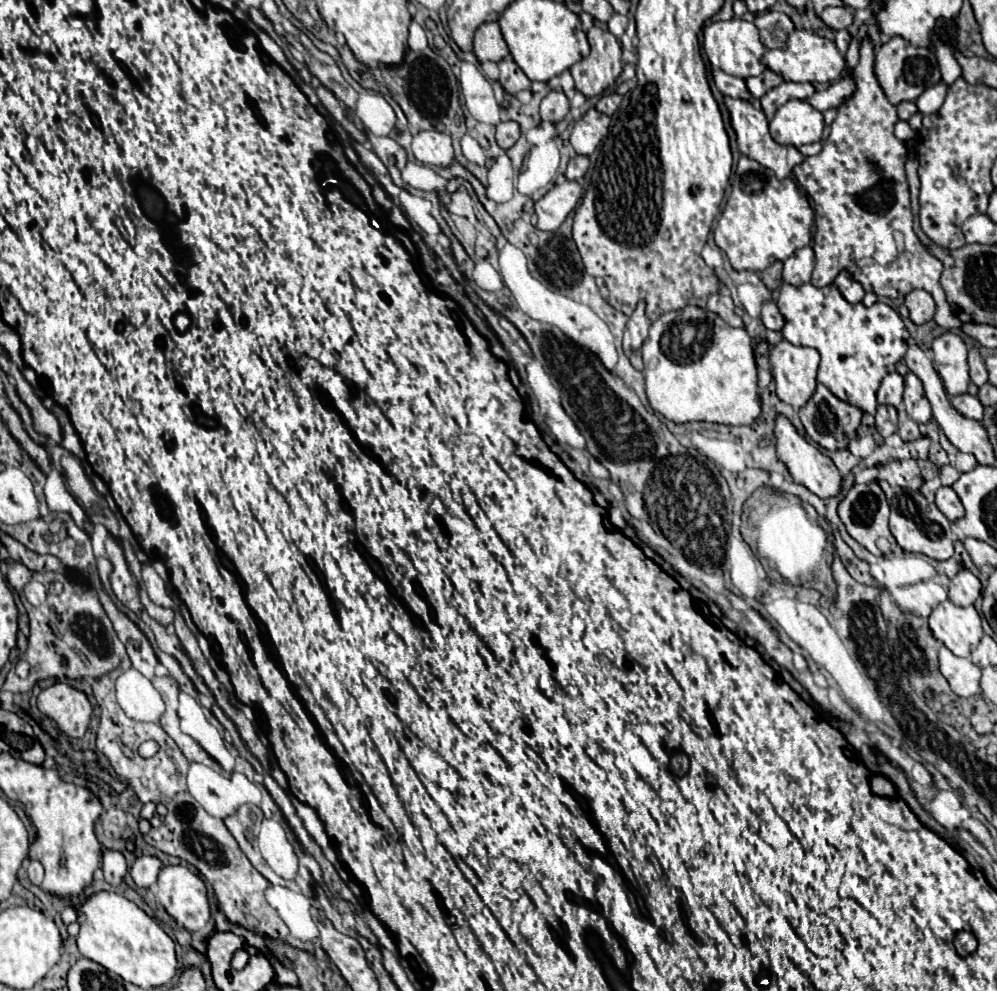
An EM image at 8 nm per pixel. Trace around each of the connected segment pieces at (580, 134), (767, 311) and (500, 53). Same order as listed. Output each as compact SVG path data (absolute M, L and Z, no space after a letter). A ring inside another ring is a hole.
M596 108L588 110L580 120L576 120L574 130L570 134L570 144L580 156L590 156L598 144L602 142L604 134L608 134L610 118L596 112Z
M764 302L764 308L762 308L762 322L768 330L774 330L774 332L780 332L784 328L784 316L780 314L778 306L774 302Z
M498 22L482 24L476 30L476 36L474 36L474 54L476 54L478 62L488 62L488 60L500 62L502 58L508 56L508 46L506 46L506 42L502 38Z

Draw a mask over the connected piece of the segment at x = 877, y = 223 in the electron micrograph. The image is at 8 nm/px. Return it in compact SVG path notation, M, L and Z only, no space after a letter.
M868 38L860 44L860 62L852 70L856 90L854 94L838 106L838 116L832 122L832 132L818 156L806 158L794 168L794 178L806 196L814 204L814 222L816 234L812 240L812 250L816 254L816 266L812 272L812 284L824 288L834 284L840 272L850 272L850 276L862 284L866 292L886 298L904 298L908 292L920 288L934 296L938 326L946 330L960 328L960 320L948 308L944 290L940 286L942 262L934 258L916 238L912 230L912 212L910 212L910 190L906 180L906 156L908 150L904 142L894 136L894 124L898 122L896 106L888 104L876 76L874 76L874 46Z

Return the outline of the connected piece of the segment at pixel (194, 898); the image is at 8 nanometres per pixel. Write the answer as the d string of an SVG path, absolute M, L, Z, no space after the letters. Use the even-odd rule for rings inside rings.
M178 864L160 870L156 898L188 932L200 932L206 928L210 920L206 886L202 878L186 866Z

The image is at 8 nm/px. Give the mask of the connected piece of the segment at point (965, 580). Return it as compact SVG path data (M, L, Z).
M960 570L950 580L948 600L956 606L972 606L974 600L980 596L980 580L970 570Z

